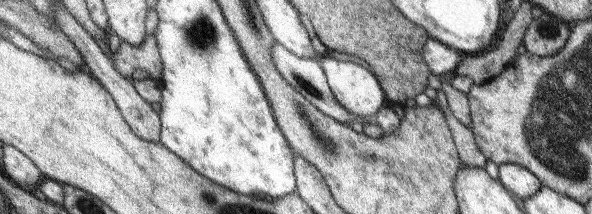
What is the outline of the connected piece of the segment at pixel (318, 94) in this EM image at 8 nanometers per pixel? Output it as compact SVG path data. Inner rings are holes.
M275 41L272 49L274 56L274 64L277 65L277 70L283 78L286 79L287 83L290 83L293 89L299 91L299 94L303 98L306 98L313 106L318 107L323 114L327 117L334 118L337 122L350 123L351 121L359 123L373 123L373 116L369 118L355 118L353 114L349 114L337 98L335 98L334 91L330 89L330 83L327 82L325 70L322 68L321 61L315 61L315 58L299 57L297 54L291 53L284 45Z

